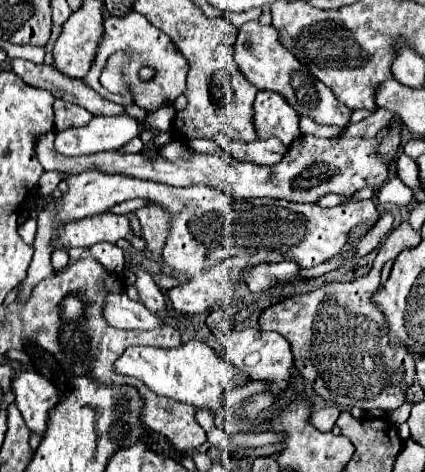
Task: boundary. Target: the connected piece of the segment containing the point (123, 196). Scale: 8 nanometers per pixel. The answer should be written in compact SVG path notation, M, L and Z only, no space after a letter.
M89 169L79 175L71 175L67 179L69 191L57 201L55 211L41 211L37 217L39 229L35 237L35 255L29 267L29 275L21 281L19 301L29 297L29 289L33 289L41 279L47 279L53 269L49 267L51 251L49 251L49 235L53 235L53 223L57 219L83 219L89 215L105 213L113 205L127 199L147 199L153 205L163 207L169 213L169 235L165 239L163 259L173 267L173 271L185 271L189 277L181 283L181 287L169 291L171 305L185 315L201 315L211 307L219 305L227 295L233 295L237 287L237 277L245 273L249 265L257 263L279 263L279 261L295 261L299 267L313 267L327 259L331 259L349 237L351 229L373 225L379 219L375 203L355 201L347 205L335 207L319 207L305 203L289 203L289 201L273 201L273 199L253 199L249 203L237 203L221 191L213 191L213 187L169 187L155 181L125 177L117 173L103 173L99 169Z

